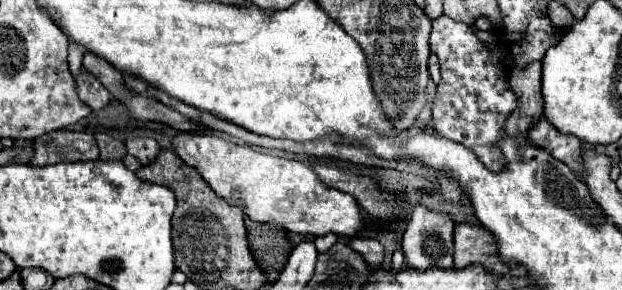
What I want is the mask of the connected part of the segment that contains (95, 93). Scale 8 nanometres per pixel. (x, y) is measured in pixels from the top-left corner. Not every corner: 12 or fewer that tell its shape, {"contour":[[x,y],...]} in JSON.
{"contour":[[85,69],[77,77],[81,101],[103,109],[111,93]]}

